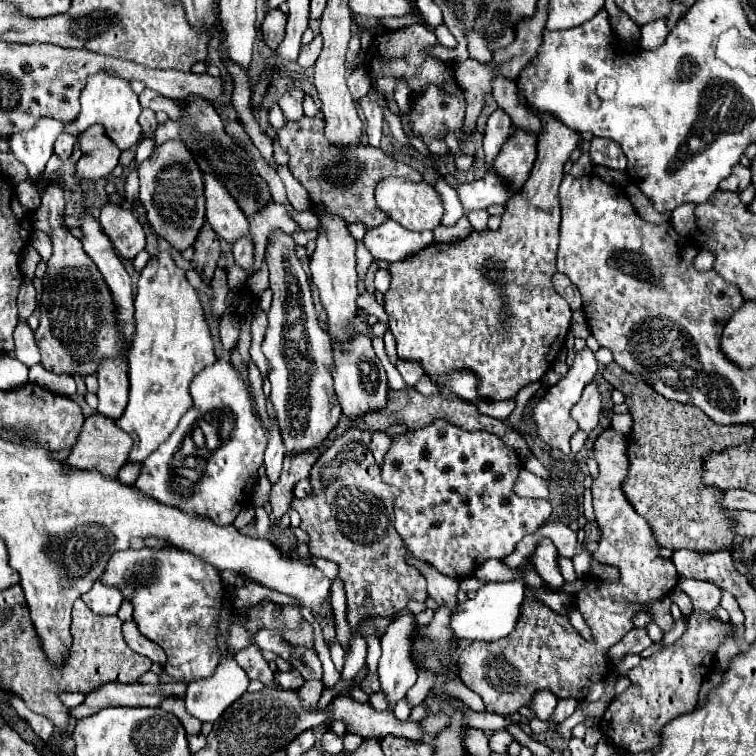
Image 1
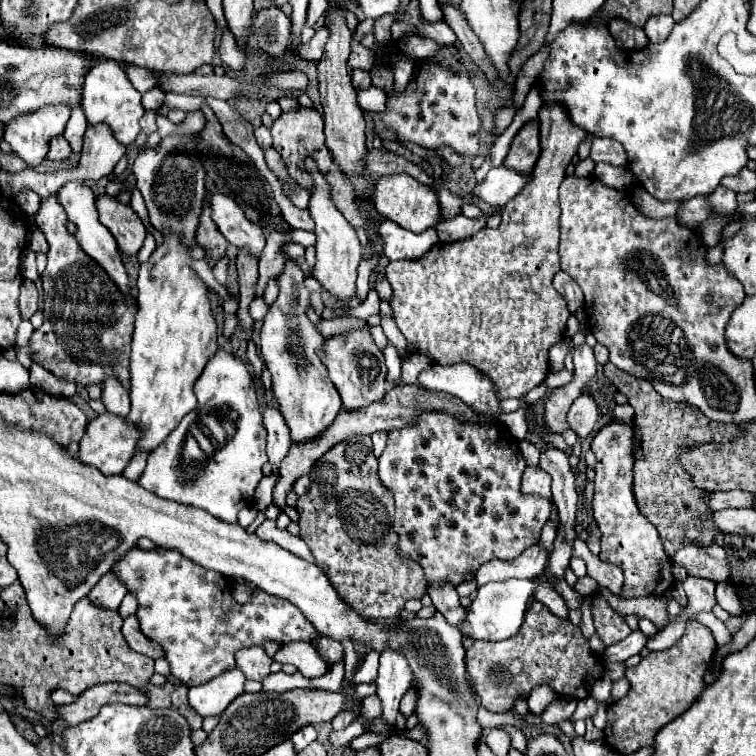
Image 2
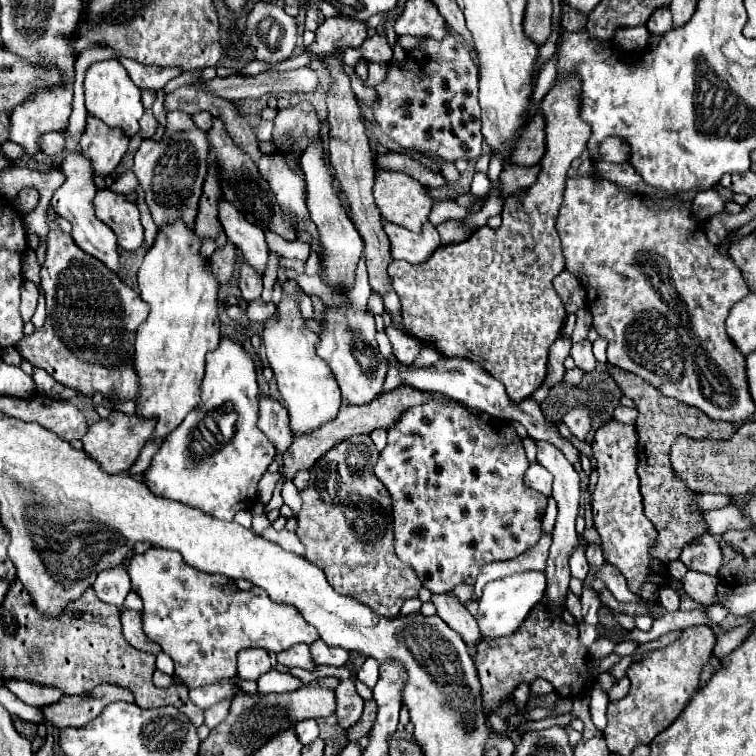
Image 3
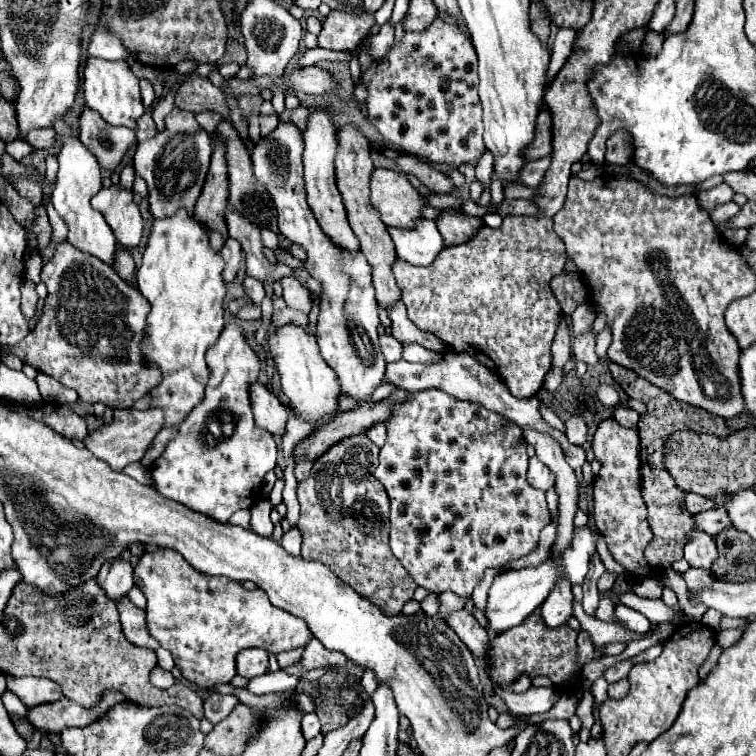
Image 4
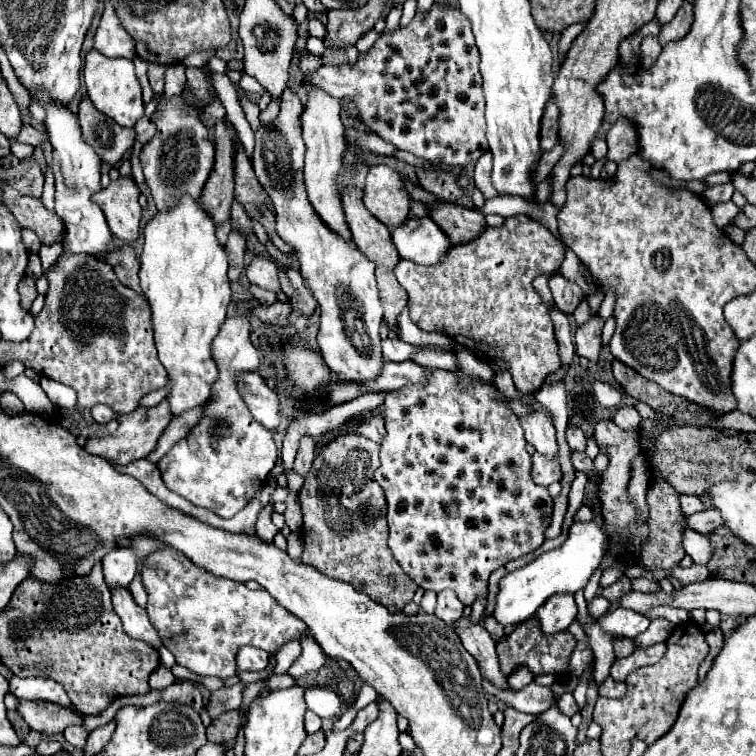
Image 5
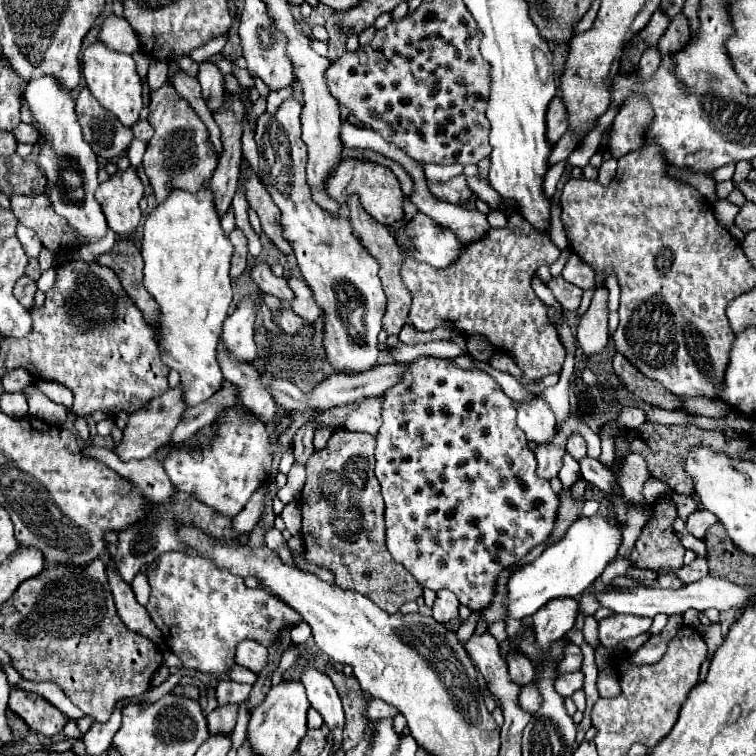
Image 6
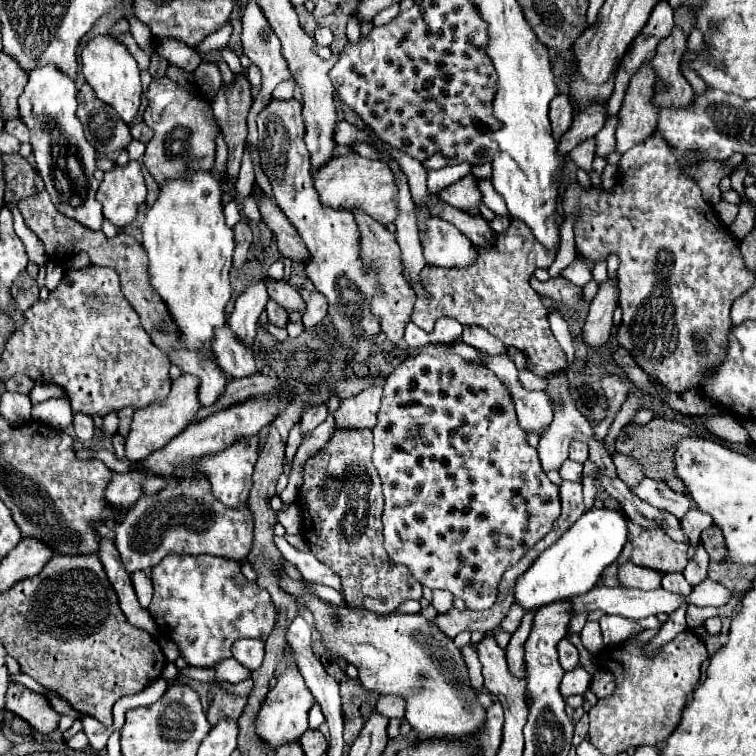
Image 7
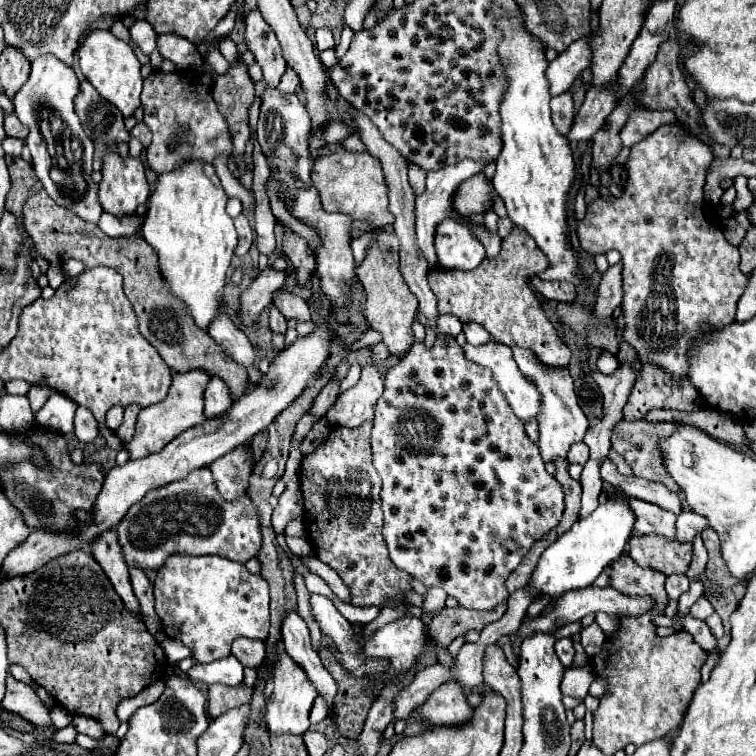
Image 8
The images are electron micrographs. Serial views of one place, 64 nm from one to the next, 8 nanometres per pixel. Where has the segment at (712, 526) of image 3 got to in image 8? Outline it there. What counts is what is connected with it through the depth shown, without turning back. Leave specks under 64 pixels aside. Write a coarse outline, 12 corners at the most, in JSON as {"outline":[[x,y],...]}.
{"outline":[[690,510],[676,520],[676,540],[692,542],[706,520]]}

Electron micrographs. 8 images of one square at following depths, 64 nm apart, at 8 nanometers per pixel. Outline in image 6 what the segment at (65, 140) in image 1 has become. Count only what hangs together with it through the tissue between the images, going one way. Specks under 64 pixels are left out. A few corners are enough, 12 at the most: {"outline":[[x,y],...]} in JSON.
{"outline":[[18,124],[14,128],[16,140],[22,144],[36,144],[38,132],[34,126]]}

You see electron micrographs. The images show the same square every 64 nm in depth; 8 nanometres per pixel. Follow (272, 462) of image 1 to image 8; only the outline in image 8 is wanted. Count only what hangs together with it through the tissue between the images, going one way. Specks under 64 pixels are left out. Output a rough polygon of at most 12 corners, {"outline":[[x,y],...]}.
{"outline":[[224,302],[208,334],[232,360],[254,362],[246,334],[226,314]]}

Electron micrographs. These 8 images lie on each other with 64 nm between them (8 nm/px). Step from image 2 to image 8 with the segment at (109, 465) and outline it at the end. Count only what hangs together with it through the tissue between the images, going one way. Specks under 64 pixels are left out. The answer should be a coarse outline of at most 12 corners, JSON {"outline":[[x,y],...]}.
{"outline":[[206,370],[172,376],[168,396],[142,408],[130,458],[162,450],[204,424]]}

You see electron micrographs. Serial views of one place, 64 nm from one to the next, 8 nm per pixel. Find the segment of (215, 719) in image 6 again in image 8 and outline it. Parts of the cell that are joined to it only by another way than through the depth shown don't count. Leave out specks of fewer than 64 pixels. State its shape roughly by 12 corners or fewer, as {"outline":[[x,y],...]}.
{"outline":[[210,684],[208,714],[216,718],[252,698],[246,684]]}

